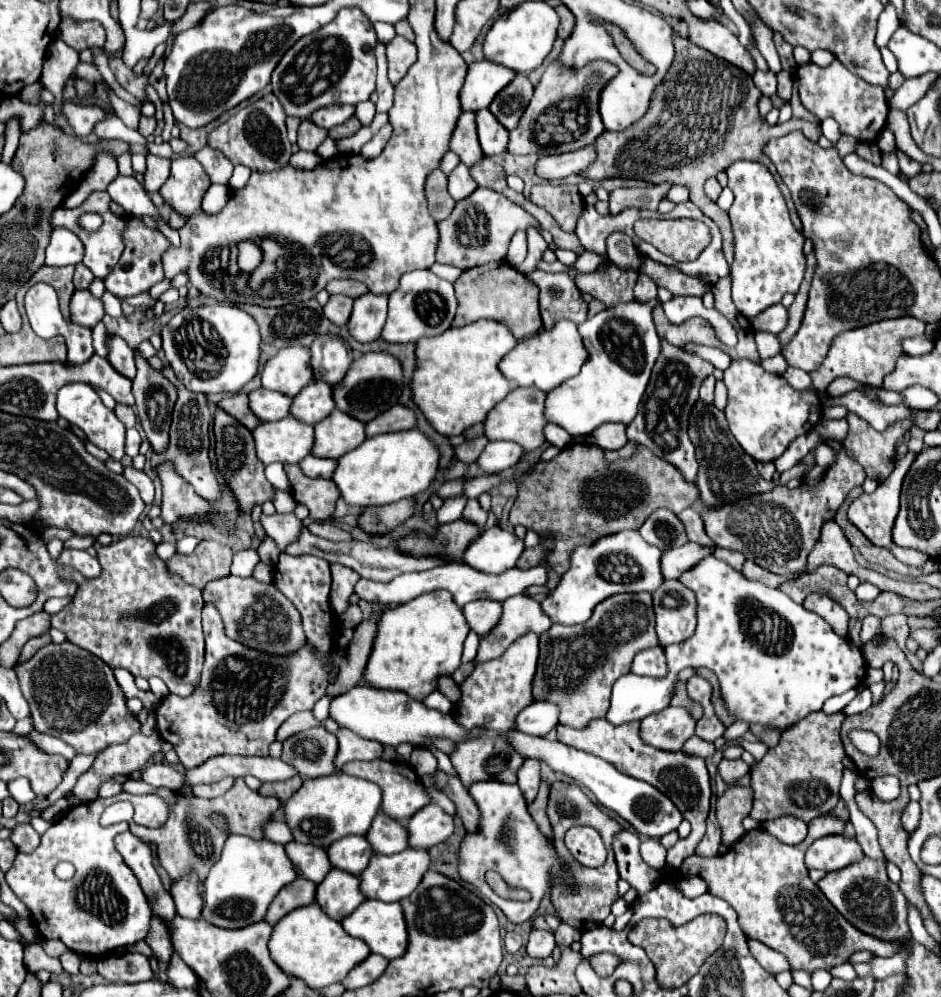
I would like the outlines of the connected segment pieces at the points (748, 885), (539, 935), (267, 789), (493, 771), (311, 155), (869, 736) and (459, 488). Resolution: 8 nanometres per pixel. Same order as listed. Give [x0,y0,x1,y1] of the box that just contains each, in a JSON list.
[[680,814,902,970],[526,930,556,958],[258,778,302,802],[450,634,538,788],[290,152,320,170],[849,729,880,756],[436,478,465,500]]

